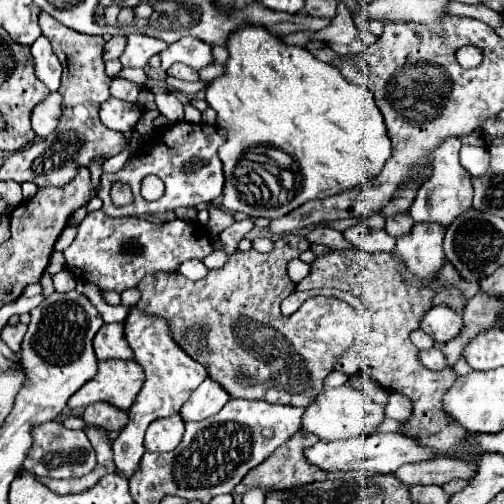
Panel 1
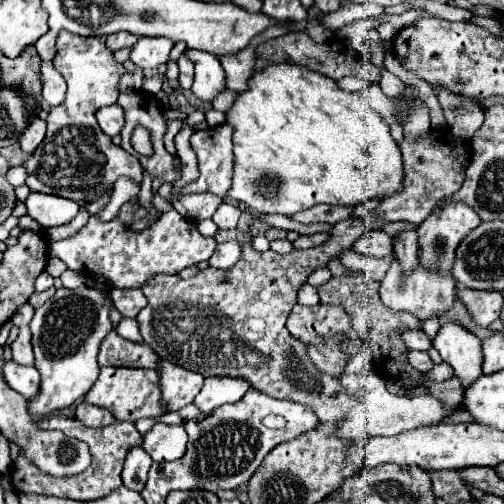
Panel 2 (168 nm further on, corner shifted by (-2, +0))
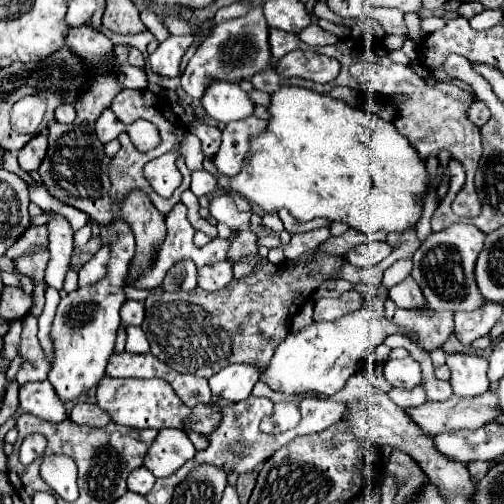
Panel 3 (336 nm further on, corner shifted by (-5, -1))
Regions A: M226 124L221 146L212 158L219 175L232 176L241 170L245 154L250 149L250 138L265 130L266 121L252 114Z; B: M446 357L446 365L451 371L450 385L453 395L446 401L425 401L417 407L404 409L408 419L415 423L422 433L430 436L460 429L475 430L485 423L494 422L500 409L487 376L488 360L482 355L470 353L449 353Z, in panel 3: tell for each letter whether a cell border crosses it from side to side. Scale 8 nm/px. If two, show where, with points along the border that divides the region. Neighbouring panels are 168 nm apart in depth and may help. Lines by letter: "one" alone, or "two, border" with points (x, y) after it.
A: one
B: two, border (490, 389), (478, 395), (459, 396), (453, 394)

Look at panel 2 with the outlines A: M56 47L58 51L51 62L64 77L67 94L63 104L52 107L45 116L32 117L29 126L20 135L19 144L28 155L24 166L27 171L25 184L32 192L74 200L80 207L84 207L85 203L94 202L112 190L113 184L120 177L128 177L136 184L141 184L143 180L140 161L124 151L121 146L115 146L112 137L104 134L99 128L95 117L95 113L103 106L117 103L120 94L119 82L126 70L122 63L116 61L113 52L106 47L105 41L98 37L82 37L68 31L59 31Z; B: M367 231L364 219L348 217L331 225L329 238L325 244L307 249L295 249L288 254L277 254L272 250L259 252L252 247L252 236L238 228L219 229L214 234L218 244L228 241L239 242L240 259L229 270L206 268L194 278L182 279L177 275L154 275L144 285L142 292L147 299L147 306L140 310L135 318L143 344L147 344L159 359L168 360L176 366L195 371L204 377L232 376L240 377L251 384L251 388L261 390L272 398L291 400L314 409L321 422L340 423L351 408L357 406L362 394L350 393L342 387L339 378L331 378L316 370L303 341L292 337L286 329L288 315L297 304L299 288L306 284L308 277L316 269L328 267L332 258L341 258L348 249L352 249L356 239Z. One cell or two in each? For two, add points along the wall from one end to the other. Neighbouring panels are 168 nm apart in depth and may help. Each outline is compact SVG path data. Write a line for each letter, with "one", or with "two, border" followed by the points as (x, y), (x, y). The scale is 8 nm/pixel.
A: two, border (44, 116), (46, 124), (45, 135), (43, 140), (28, 156)
B: one

